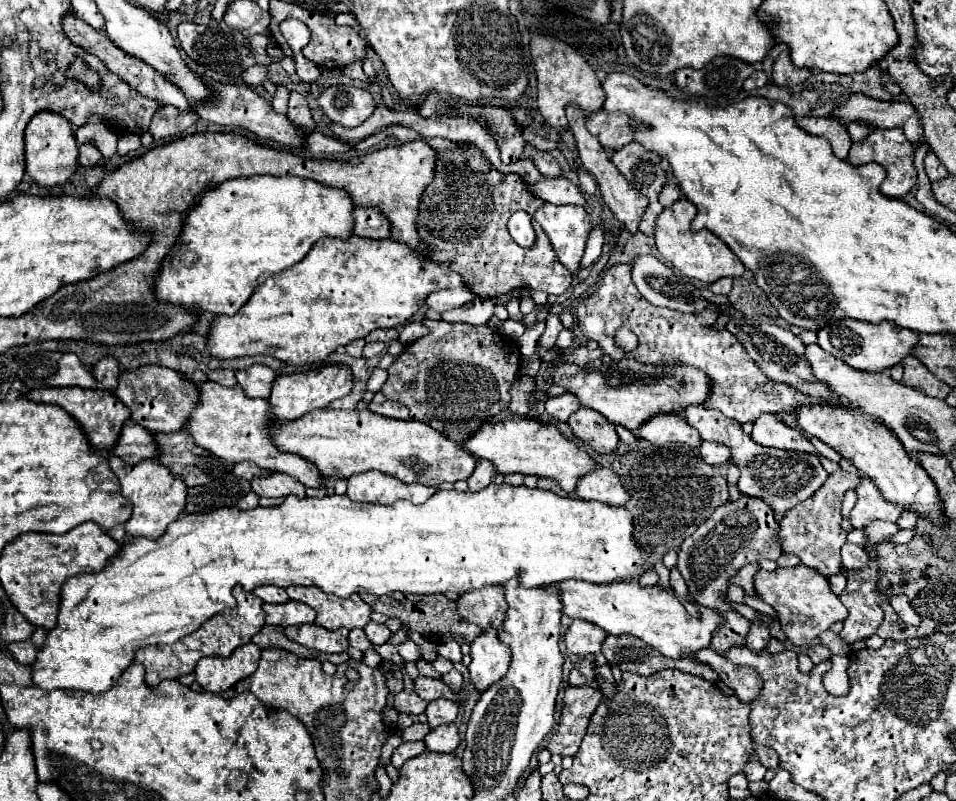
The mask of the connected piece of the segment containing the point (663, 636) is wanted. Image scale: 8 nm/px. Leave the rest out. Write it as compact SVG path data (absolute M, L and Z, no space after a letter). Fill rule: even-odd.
M568 579L558 583L564 615L572 619L586 619L598 627L602 627L610 635L630 633L638 639L642 639L646 645L654 647L666 657L672 659L684 659L694 657L700 649L710 647L712 633L724 623L724 617L710 607L702 607L694 599L688 599L698 609L698 617L690 615L686 607L680 603L680 599L674 595L672 587L642 587L638 581L618 581L608 585L594 585L588 581Z

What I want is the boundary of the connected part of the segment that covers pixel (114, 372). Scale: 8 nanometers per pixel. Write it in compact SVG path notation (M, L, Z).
M104 357L100 359L94 367L92 367L92 375L94 379L98 381L98 385L102 389L108 389L112 391L118 383L118 375L120 375L120 367L118 367L118 361L114 357Z

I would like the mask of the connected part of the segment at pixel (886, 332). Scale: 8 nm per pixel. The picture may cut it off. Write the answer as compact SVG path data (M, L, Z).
M842 319L840 323L832 327L824 327L818 333L818 345L826 353L838 359L844 359L844 363L850 365L852 369L868 371L868 373L882 373L902 363L902 359L912 353L916 343L918 343L918 333L914 331L896 331L892 323L878 323L878 325L870 323L868 325L868 323L860 323L854 319Z

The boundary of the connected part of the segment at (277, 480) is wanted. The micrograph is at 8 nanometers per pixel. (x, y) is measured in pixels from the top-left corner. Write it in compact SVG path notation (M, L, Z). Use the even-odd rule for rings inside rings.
M272 473L270 477L252 479L252 491L260 497L306 497L306 487L286 473Z

